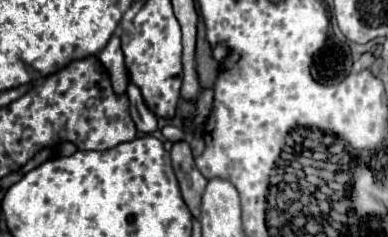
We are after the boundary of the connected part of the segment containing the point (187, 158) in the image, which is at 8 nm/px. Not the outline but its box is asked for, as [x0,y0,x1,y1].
[170,142,208,214]

